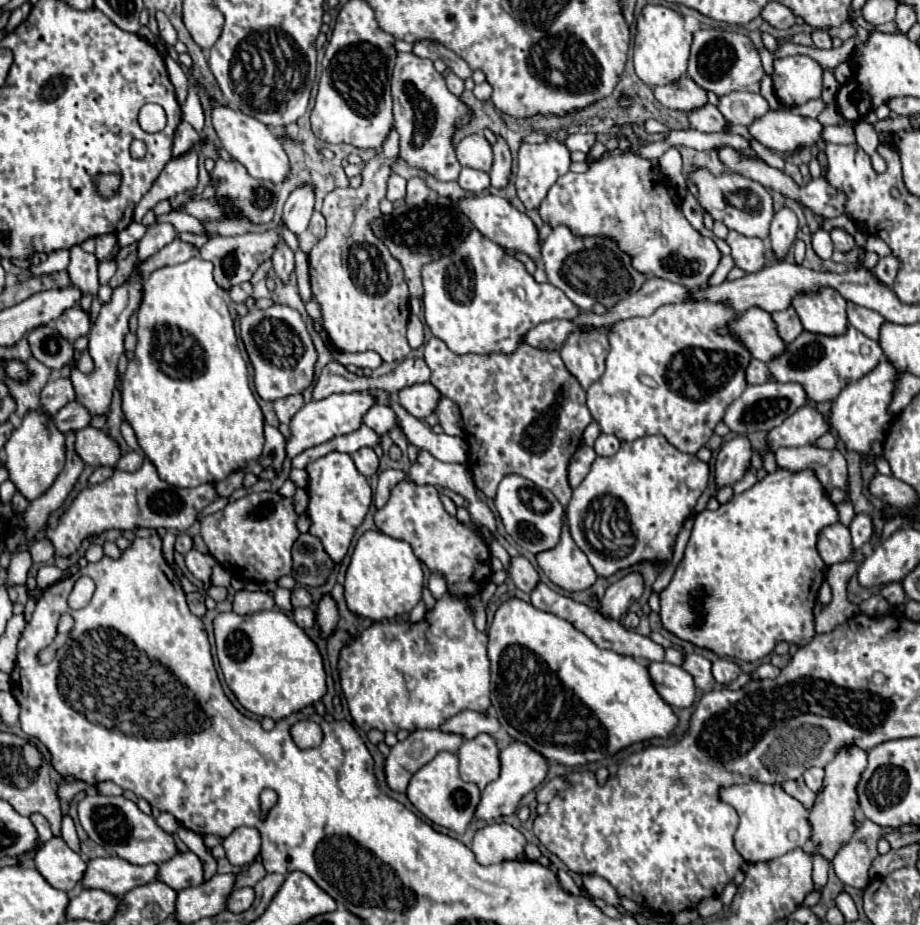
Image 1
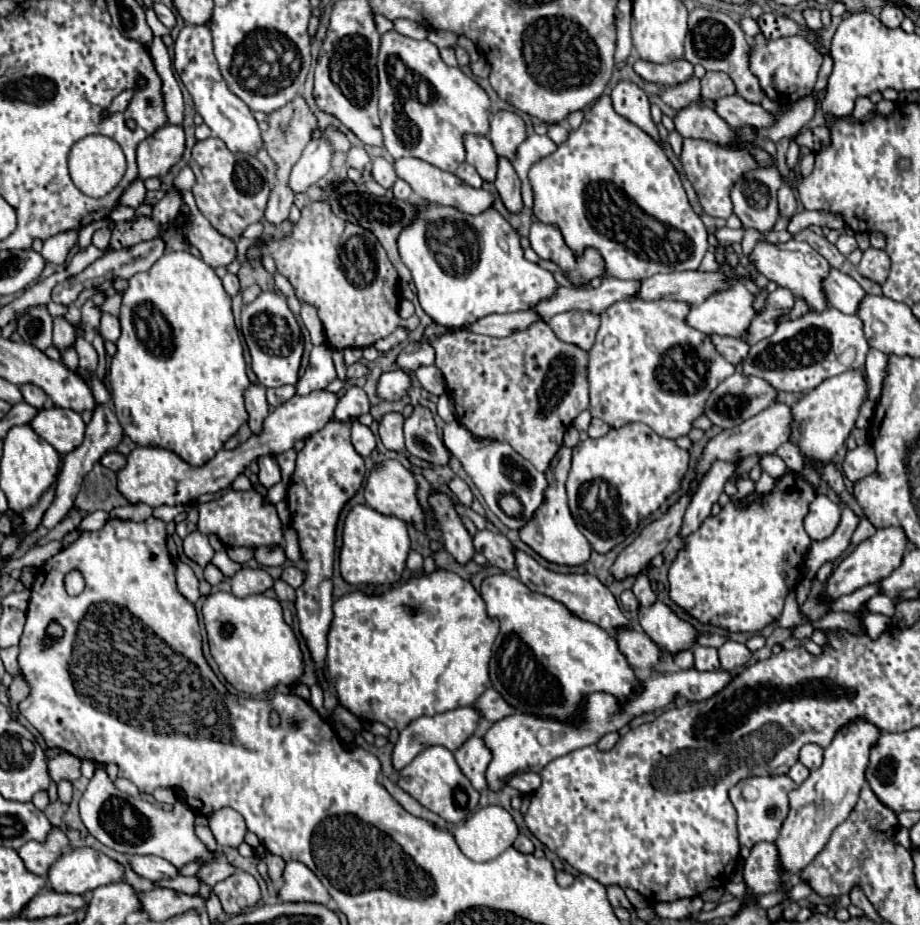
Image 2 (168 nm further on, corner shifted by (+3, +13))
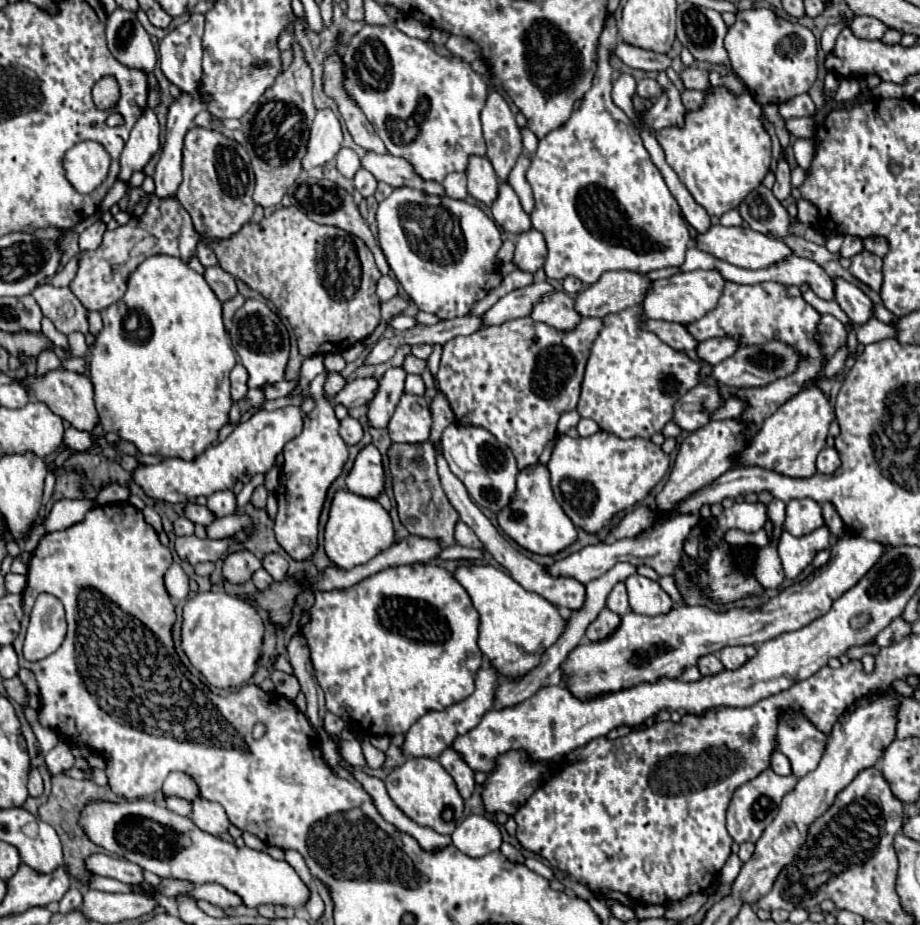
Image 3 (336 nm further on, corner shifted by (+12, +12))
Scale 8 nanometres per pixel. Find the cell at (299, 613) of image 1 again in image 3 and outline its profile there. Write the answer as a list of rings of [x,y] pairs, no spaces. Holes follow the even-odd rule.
[[[260,568],[260,570],[256,570],[256,572],[252,574],[252,584],[254,584],[258,590],[264,590],[270,582],[272,582],[272,578],[270,578],[270,574],[268,574],[264,568]]]

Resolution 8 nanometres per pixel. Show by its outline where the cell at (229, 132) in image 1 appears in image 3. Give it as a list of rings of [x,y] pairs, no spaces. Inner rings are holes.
[[[192,14],[186,22],[182,22],[178,28],[170,30],[158,46],[160,54],[160,68],[164,76],[176,84],[184,92],[198,90],[200,76],[202,76],[202,32],[204,32],[204,14]]]

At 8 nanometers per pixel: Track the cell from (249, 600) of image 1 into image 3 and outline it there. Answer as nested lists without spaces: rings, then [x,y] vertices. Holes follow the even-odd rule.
[[[240,550],[240,552],[230,552],[226,558],[224,558],[224,566],[222,566],[222,572],[224,572],[224,578],[234,582],[234,584],[242,584],[246,580],[250,580],[252,572],[258,570],[262,566],[262,562],[248,550]]]

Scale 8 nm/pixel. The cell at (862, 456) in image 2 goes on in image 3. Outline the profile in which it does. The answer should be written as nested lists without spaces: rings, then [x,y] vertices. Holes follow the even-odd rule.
[[[824,448],[822,454],[818,454],[818,460],[816,460],[816,466],[818,466],[818,472],[822,474],[832,474],[838,466],[840,466],[840,456],[834,448]]]

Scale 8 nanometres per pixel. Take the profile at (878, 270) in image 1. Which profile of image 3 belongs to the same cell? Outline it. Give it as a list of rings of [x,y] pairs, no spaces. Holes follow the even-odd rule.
[[[864,250],[852,258],[850,274],[856,280],[860,280],[862,284],[866,284],[870,290],[880,292],[880,288],[882,288],[882,258]]]

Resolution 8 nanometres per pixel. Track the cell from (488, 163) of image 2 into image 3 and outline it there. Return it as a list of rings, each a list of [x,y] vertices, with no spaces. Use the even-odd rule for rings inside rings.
[[[472,156],[468,164],[468,192],[488,208],[498,198],[498,176],[488,158]]]

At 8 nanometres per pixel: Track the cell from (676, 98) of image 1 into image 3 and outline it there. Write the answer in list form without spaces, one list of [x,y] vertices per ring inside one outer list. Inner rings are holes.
[[[626,42],[616,44],[614,54],[618,58],[622,58],[624,64],[628,64],[630,68],[638,68],[638,70],[662,72],[670,66],[670,58],[666,54],[656,54],[656,52],[650,52],[650,50],[642,50],[642,48],[630,46]]]

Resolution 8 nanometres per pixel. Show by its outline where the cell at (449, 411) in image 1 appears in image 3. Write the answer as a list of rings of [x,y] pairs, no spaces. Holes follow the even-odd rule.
[[[408,354],[408,356],[404,358],[404,370],[406,370],[408,374],[422,374],[424,368],[426,368],[426,360],[414,358],[412,354]]]

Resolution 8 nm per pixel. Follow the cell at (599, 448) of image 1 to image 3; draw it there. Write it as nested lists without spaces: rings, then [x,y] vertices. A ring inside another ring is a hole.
[[[582,418],[576,428],[578,428],[578,434],[580,436],[592,436],[592,434],[596,434],[600,430],[598,424],[594,420],[590,420],[590,418]]]

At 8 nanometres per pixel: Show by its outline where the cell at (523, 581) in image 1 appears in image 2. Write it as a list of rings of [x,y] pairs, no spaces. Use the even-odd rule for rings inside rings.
[[[479,531],[473,537],[473,547],[477,553],[485,555],[489,565],[495,565],[505,573],[513,573],[517,569],[515,547],[505,535],[491,533],[491,531]]]

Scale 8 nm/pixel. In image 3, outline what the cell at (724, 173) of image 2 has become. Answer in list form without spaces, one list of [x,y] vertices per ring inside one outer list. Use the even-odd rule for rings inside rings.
[[[710,86],[702,110],[692,110],[684,118],[684,126],[670,126],[656,132],[656,140],[664,148],[666,162],[690,190],[694,200],[706,208],[710,216],[738,208],[738,202],[758,188],[770,172],[770,136],[760,120],[762,108],[750,92],[730,94],[724,86]]]

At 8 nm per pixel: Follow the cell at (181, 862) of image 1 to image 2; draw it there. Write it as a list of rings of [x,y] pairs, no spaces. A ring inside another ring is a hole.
[[[135,855],[131,859],[131,867],[137,875],[151,879],[151,881],[173,879],[179,873],[175,869],[175,865],[171,865],[169,861],[163,861],[163,857],[155,857],[155,855]]]

